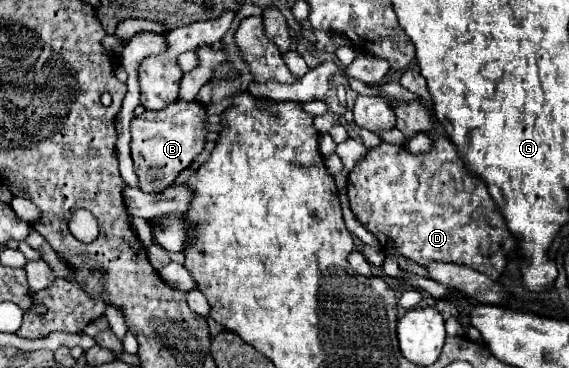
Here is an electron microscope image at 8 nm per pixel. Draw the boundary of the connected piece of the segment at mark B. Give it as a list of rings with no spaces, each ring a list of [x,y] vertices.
[[[176,100],[162,110],[144,110],[132,120],[130,152],[134,172],[142,192],[160,194],[174,184],[178,174],[188,168],[206,144],[206,106],[198,100]]]

